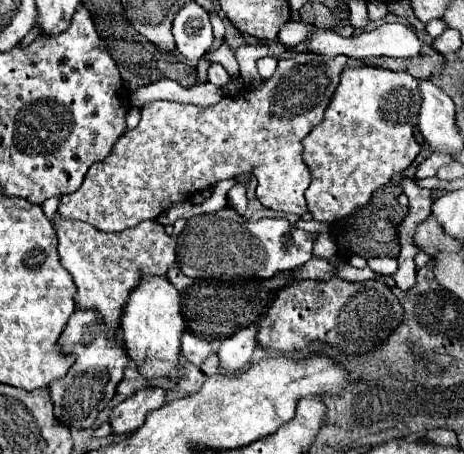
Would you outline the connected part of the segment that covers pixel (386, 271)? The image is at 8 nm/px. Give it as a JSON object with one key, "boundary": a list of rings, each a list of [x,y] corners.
{"boundary":[[[377,257],[377,259],[369,259],[367,265],[379,273],[379,275],[393,275],[397,271],[397,259],[389,259],[389,257]]]}

